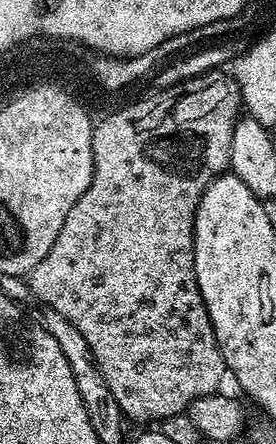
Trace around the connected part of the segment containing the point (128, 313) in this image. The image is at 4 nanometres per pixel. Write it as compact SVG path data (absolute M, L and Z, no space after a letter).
M211 72L203 77L192 78L190 81L181 82L176 86L170 86L166 89L155 89L154 94L150 94L147 98L142 98L139 102L134 102L131 106L126 106L123 110L118 110L115 114L110 114L101 123L95 125L94 135L92 136L92 152L94 153L94 175L92 176L92 184L88 184L88 188L84 192L84 196L80 196L80 200L76 200L76 204L72 204L72 212L68 212L68 216L64 219L64 228L60 228L60 236L56 236L56 244L52 244L52 249L48 252L48 256L44 256L44 260L40 260L40 264L36 264L36 268L30 271L28 281L30 284L30 293L35 299L39 298L41 304L47 310L55 310L60 312L60 316L64 316L64 320L68 320L68 324L72 324L72 328L80 331L80 336L84 336L84 340L88 340L88 348L92 352L92 356L96 360L96 364L100 368L100 372L104 376L104 380L108 383L108 388L112 391L112 396L116 396L116 404L120 404L123 415L127 419L130 418L134 422L150 422L146 424L160 424L165 418L171 418L177 414L184 414L189 411L190 405L200 396L208 396L209 394L219 393L222 377L227 377L226 361L218 347L218 341L214 335L212 328L212 320L208 316L208 308L202 302L202 293L198 287L198 281L194 279L194 217L196 216L196 208L200 204L202 194L209 188L210 183L220 174L227 173L230 165L230 149L232 148L232 132L234 125L238 123L240 117L240 107L242 106L242 98L238 95L238 86L226 72Z

